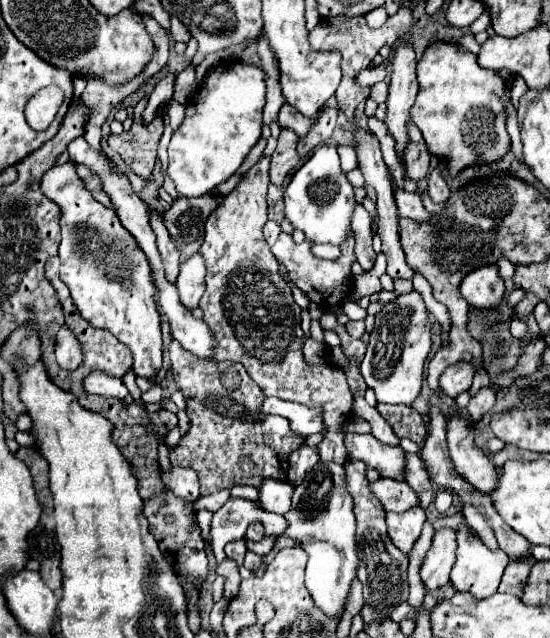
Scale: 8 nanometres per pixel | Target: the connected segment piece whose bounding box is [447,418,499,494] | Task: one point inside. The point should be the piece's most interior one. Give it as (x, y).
(471, 463)

